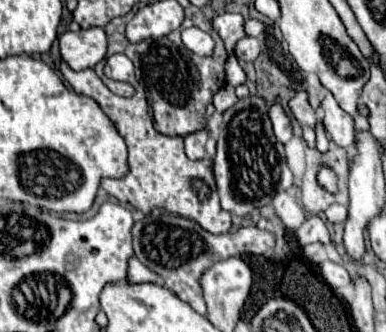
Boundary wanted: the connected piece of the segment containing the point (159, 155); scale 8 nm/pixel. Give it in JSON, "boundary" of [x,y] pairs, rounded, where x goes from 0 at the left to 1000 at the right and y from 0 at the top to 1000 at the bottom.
{"boundary":[[[158,184],[153,208],[199,280],[241,292],[262,316],[262,328],[303,377],[303,395],[324,413],[324,431],[334,443],[334,521],[319,539],[267,539],[262,545],[262,563],[282,587],[303,593],[313,611],[345,617],[350,630],[370,642],[391,642],[402,623],[433,630],[438,642],[510,666],[526,690],[541,690],[547,702],[588,702],[598,690],[598,642],[583,636],[567,611],[562,551],[557,551],[552,503],[547,503],[552,485],[547,479],[495,485],[474,461],[469,413],[417,407],[396,383],[376,268],[355,250],[355,238],[345,244],[350,286],[339,298],[319,298],[288,280],[272,262],[272,250],[246,226],[241,208],[189,214],[168,184]]]}

